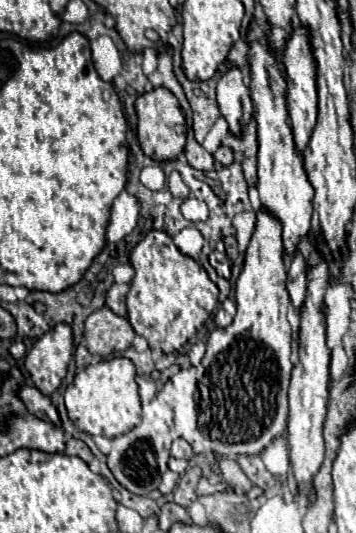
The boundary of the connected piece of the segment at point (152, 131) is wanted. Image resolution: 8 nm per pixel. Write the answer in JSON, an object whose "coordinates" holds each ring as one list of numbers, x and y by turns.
{"coordinates":[[155,88,151,92,145,92,137,98,135,102,137,116,139,116,139,128,137,128,137,138,139,144,151,160,157,162,169,162,177,160,177,156,183,152,185,142,187,142,187,122,185,114,177,102,177,98,167,90,167,88]]}

